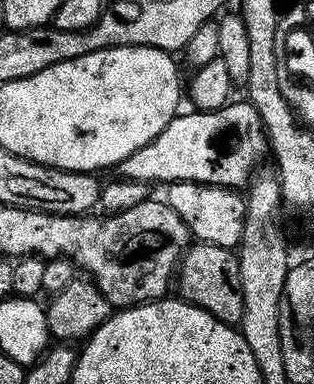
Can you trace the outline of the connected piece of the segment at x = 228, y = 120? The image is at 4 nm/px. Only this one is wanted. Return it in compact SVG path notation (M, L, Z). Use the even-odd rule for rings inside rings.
M231 101L225 107L215 111L190 109L187 115L182 114L175 114L165 129L155 139L148 141L148 145L136 149L136 153L124 157L124 161L116 164L116 171L119 171L117 174L123 180L149 185L155 185L155 183L162 183L161 185L207 183L213 187L245 188L255 178L256 172L259 170L259 168L257 169L258 162L268 155L266 128L262 126L262 118L254 108L254 104L249 101L243 101L243 103Z

